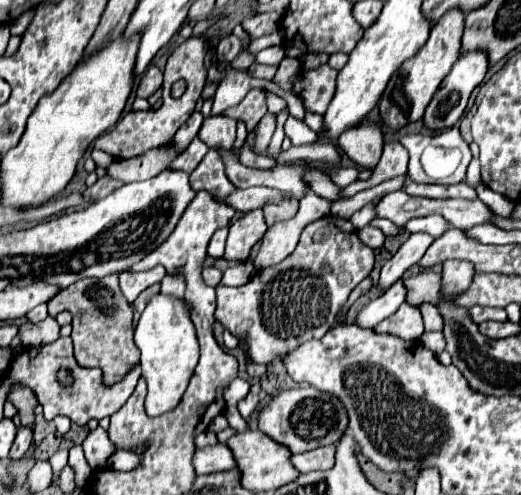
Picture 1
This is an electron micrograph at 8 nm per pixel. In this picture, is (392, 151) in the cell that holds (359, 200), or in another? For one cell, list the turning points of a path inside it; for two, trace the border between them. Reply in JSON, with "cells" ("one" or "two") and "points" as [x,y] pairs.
{"cells":"two","points":[[339,198],[344,199],[353,197],[361,191],[375,187],[381,184],[381,182],[385,182],[385,180],[393,179],[397,176],[406,175]]}

